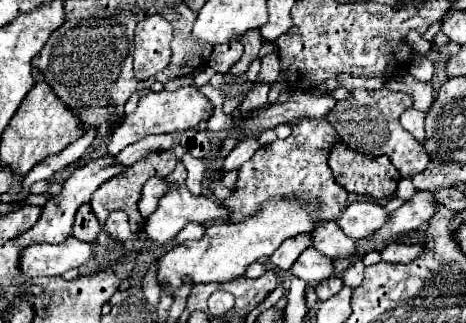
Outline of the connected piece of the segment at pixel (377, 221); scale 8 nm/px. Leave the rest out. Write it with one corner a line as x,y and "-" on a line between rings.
362,201
362,203
352,203
348,205
340,219
338,225
350,235
350,237
370,237
374,235
380,227
388,223
388,211
384,205

